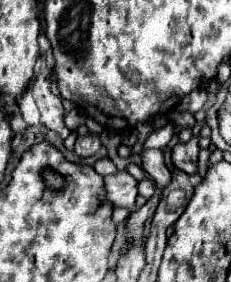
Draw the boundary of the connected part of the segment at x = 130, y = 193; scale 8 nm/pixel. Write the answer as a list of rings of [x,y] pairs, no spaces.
[[[117,171],[113,175],[105,177],[105,189],[107,189],[107,201],[113,207],[127,207],[135,209],[135,197],[137,197],[137,179],[129,175],[127,171]]]

